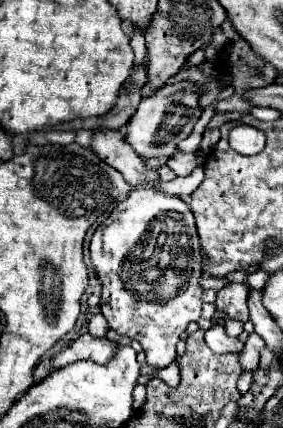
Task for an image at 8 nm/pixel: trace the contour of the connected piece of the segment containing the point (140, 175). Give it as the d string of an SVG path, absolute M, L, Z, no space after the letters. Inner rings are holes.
M94 130L94 144L90 144L90 148L98 154L98 158L116 168L132 186L158 178L158 172L144 168L142 158L126 144L126 138L120 130Z

